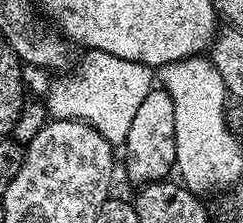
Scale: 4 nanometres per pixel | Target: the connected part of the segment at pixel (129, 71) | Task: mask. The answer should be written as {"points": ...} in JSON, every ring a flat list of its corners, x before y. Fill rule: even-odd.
{"points":[[88,50,72,75,63,75,47,91,47,111,51,119,80,119,101,133,113,145,126,144,129,125,141,101,153,90,152,68,137,61,125,61,113,53]]}

